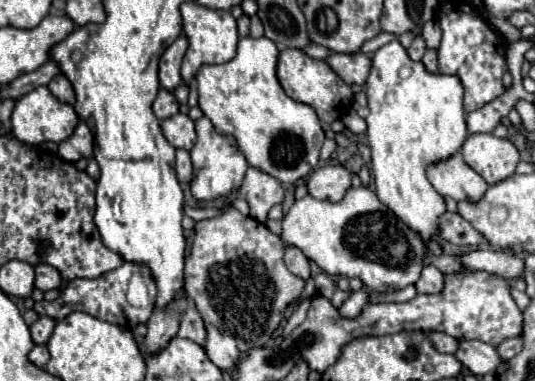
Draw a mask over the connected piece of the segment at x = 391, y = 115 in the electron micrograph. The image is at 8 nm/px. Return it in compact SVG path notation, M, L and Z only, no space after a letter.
M397 39L379 47L371 59L373 59L373 67L365 83L365 93L369 101L367 137L371 145L371 169L375 177L375 193L381 203L389 205L389 209L421 237L421 241L425 243L427 257L441 255L443 247L437 241L433 241L433 237L437 235L437 217L441 217L441 213L447 211L447 205L445 199L431 187L425 171L429 165L447 161L451 155L455 155L467 139L463 85L459 77L425 71L421 61L409 59L407 51L401 47Z

